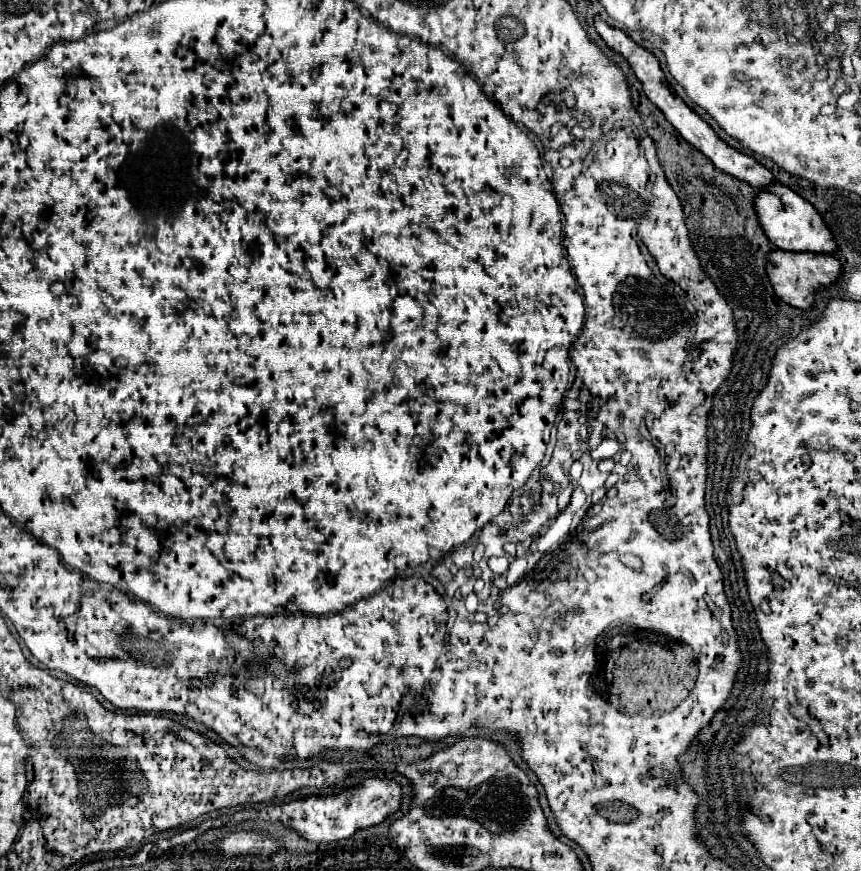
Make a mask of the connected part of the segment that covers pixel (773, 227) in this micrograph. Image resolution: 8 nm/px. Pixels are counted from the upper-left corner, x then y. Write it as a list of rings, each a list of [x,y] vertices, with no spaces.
[[[773,181],[771,185],[759,189],[755,195],[755,211],[759,217],[759,225],[763,225],[763,233],[767,233],[767,239],[775,247],[783,251],[835,253],[835,239],[831,237],[831,231],[827,229],[819,213],[811,207],[811,203],[807,203],[789,187]]]

